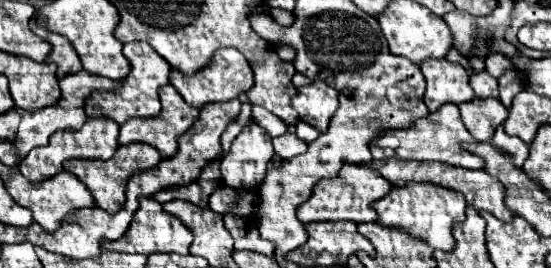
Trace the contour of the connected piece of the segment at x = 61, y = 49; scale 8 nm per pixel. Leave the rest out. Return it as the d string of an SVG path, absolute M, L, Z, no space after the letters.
M32 18L32 24L30 24L30 30L40 36L42 40L48 40L52 44L52 52L48 54L48 62L54 62L58 66L56 70L56 76L58 78L64 78L68 74L76 74L82 70L82 64L78 64L78 54L76 50L72 48L72 44L64 38L64 36L58 36L58 34L52 34L44 28L40 28L36 24L36 18Z

